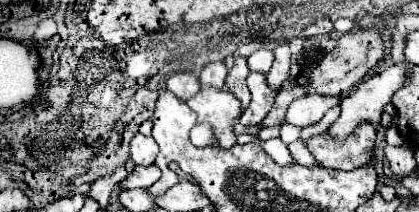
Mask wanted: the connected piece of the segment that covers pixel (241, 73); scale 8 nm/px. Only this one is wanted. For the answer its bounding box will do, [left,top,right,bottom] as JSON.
[226,58,250,108]

